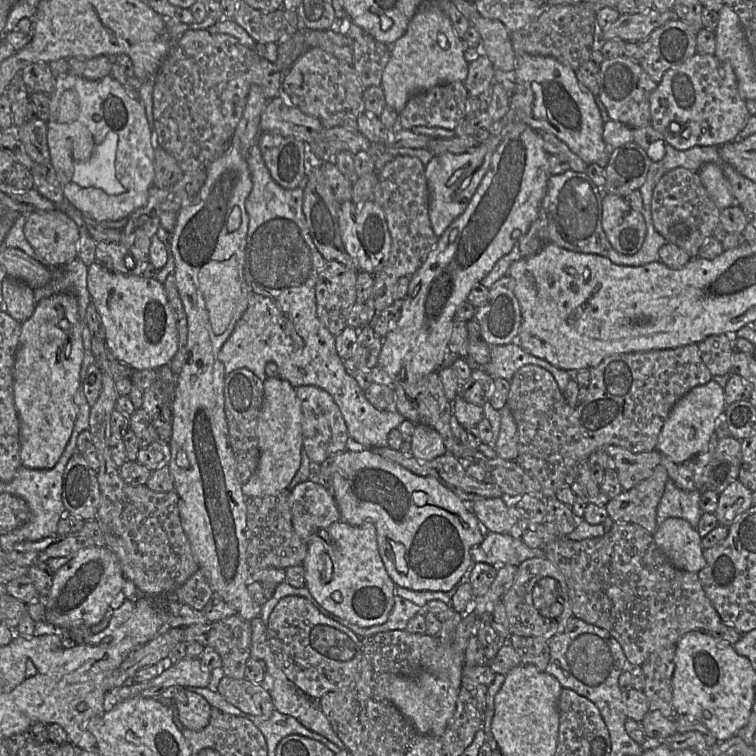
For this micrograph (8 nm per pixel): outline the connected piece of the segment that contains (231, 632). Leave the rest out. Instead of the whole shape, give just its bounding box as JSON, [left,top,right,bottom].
[178,614,251,678]

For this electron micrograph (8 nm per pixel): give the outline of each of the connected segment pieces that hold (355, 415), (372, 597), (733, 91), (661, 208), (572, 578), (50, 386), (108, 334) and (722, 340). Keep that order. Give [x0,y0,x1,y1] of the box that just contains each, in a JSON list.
[[220,138,405,449],[302,520,396,627],[650,53,748,150],[651,167,720,258],[542,522,742,666],[13,293,84,469],[87,262,178,371],[698,334,735,376]]

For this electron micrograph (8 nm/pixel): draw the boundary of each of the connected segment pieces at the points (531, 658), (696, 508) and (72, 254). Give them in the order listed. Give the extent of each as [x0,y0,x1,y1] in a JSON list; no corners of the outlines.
[[508,634,550,671],[657,479,702,530],[24,211,79,268]]

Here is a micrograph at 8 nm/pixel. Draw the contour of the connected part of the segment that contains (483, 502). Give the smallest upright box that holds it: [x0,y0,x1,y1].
[470,496,528,538]

